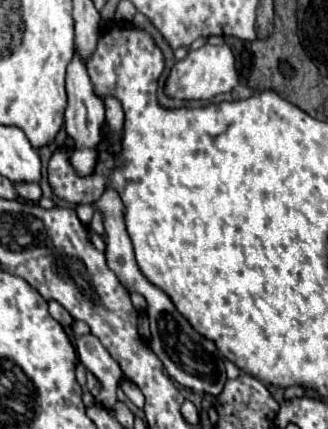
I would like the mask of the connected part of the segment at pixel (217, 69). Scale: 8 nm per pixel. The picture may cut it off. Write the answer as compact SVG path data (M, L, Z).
M203 45L201 49L189 51L183 61L177 61L165 83L165 93L175 99L211 99L219 93L231 91L239 83L235 57L227 45Z

